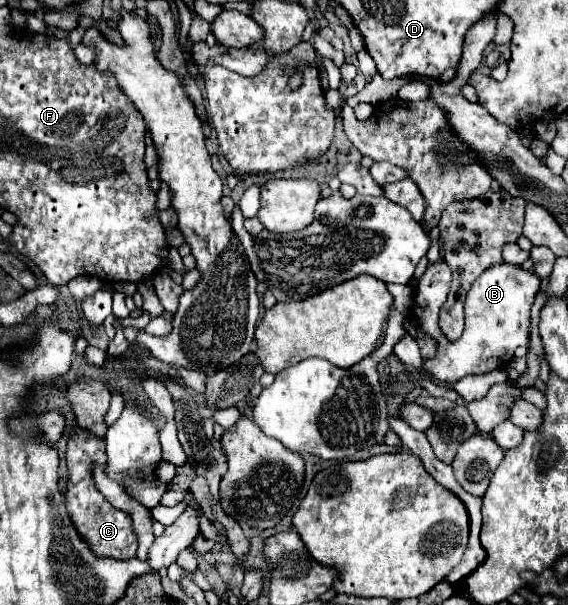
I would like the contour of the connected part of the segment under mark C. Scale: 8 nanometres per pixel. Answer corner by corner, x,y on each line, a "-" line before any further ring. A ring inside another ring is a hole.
79,428
73,436
69,436
69,444
67,444
67,464
69,464
69,486
65,492
67,512
69,512
75,528
87,538
87,542
91,544
91,548
97,556
109,556
109,558
117,558
117,560
133,558
137,552
137,538
131,528
131,518
125,512
115,510
105,500
105,496
95,488
93,478
91,478
93,462
97,462
101,466
105,464
105,442

